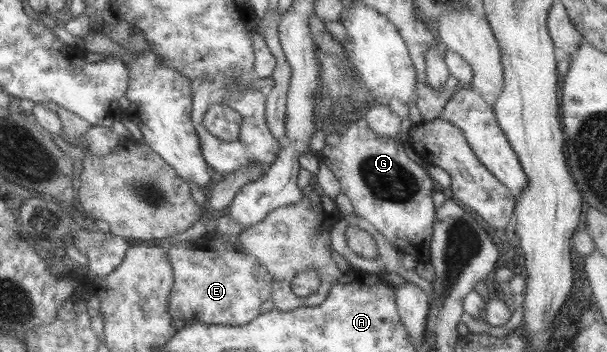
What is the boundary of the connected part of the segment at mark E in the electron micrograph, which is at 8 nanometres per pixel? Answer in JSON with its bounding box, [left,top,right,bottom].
[169,233,275,325]

